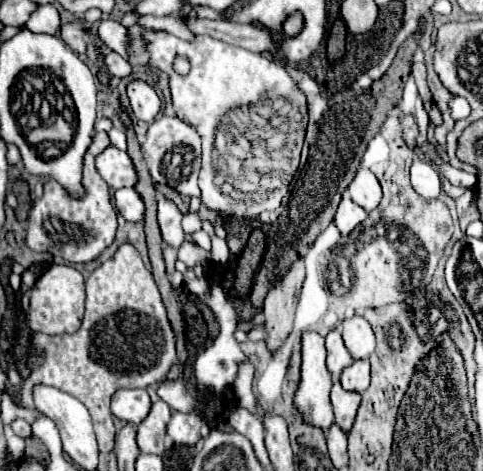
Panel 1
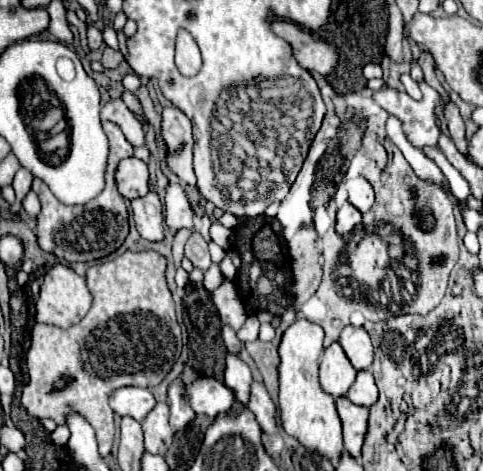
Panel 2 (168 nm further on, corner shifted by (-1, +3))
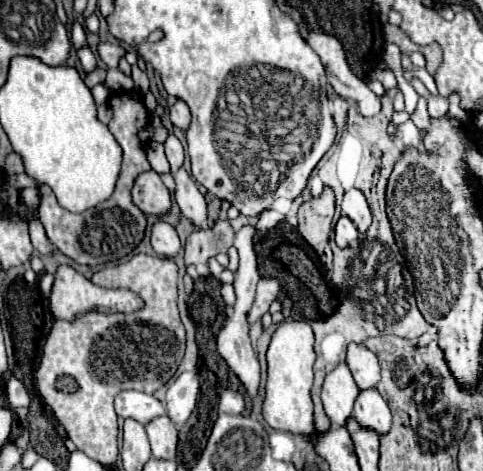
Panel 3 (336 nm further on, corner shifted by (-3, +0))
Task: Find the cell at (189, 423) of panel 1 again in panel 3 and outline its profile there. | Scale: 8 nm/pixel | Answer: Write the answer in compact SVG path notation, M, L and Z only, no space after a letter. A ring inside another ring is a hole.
M182 373L166 393L166 409L168 417L182 427L186 419L192 415L196 403L198 403L198 393L200 393L200 383L194 373Z

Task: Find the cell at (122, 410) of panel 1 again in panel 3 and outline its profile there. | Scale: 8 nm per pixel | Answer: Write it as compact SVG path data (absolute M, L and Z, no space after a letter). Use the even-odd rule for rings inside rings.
M122 391L116 395L116 413L122 419L130 417L146 425L152 419L164 415L166 409L154 395L148 395L142 391Z

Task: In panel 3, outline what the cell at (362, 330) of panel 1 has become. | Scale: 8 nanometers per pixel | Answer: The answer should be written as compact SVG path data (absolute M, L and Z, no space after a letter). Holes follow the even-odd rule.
M350 343L346 363L348 363L350 371L352 371L352 377L354 377L356 385L358 385L358 389L362 389L362 391L372 389L380 381L378 357L368 347Z

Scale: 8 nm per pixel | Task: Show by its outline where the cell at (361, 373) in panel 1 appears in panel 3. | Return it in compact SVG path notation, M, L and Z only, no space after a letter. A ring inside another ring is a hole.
M376 389L360 391L354 405L354 419L356 423L360 423L360 427L372 429L378 435L386 435L392 425L388 403L382 399L382 395Z

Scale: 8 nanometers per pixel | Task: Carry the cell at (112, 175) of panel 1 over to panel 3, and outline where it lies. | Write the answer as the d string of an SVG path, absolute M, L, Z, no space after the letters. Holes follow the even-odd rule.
M146 171L136 179L132 189L132 199L146 215L162 217L172 209L170 191L166 189L156 171Z

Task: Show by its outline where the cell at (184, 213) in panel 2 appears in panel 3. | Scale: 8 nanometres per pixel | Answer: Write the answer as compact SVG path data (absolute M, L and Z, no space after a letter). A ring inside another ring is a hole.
M184 167L178 169L178 173L174 175L176 179L176 203L182 209L182 215L186 219L190 219L196 225L204 225L206 223L206 199L204 195L198 191L196 181L192 179L192 175L188 175L188 171Z

